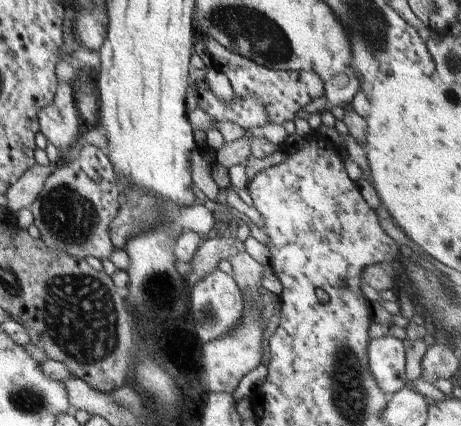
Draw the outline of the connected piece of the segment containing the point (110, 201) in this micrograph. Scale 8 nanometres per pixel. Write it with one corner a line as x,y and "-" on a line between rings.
82,139
80,141
83,145
80,154
65,166
54,169
29,209
34,215
34,225
40,231
39,239
54,256
66,252
74,260
92,256
110,260
116,248
108,236
108,229
121,206
120,186
107,153

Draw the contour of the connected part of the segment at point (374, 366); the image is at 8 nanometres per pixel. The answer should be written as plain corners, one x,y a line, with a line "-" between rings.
389,334
370,339
366,348
368,368
380,390
387,395
398,392
410,381
406,378
406,357
403,340

